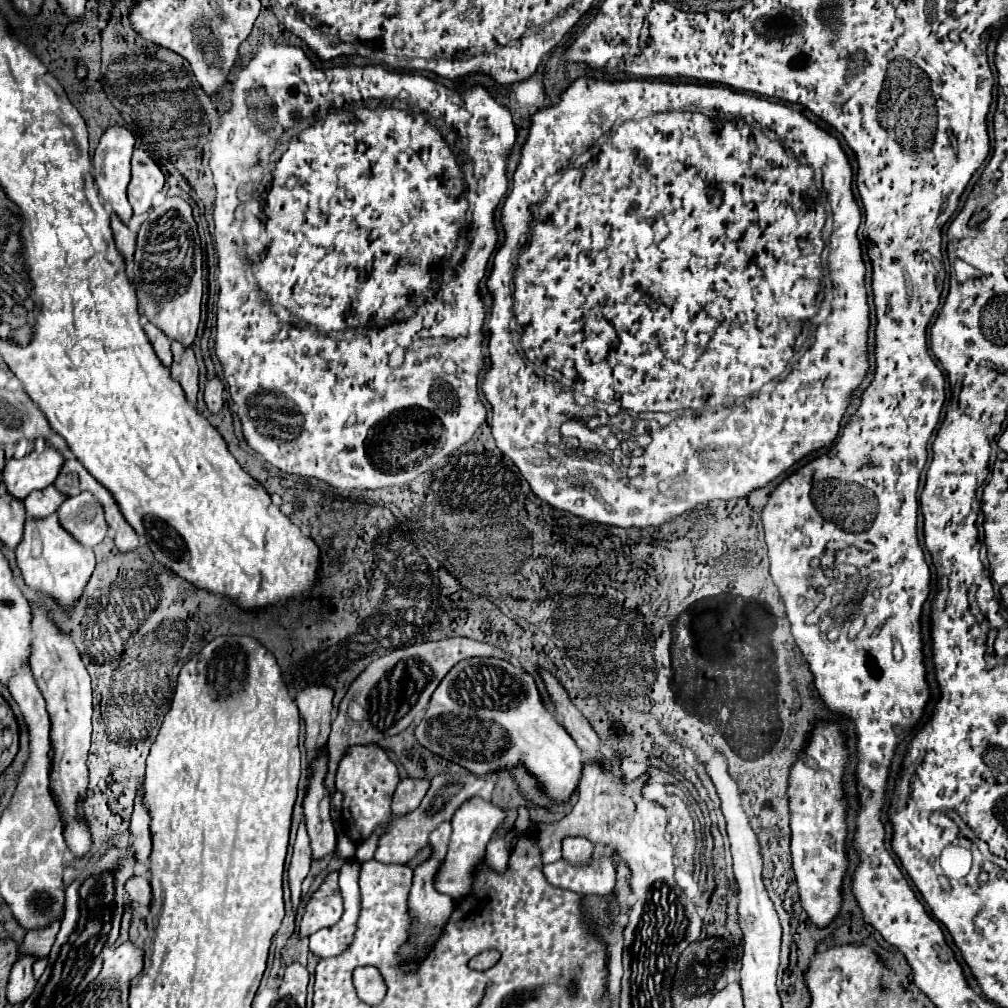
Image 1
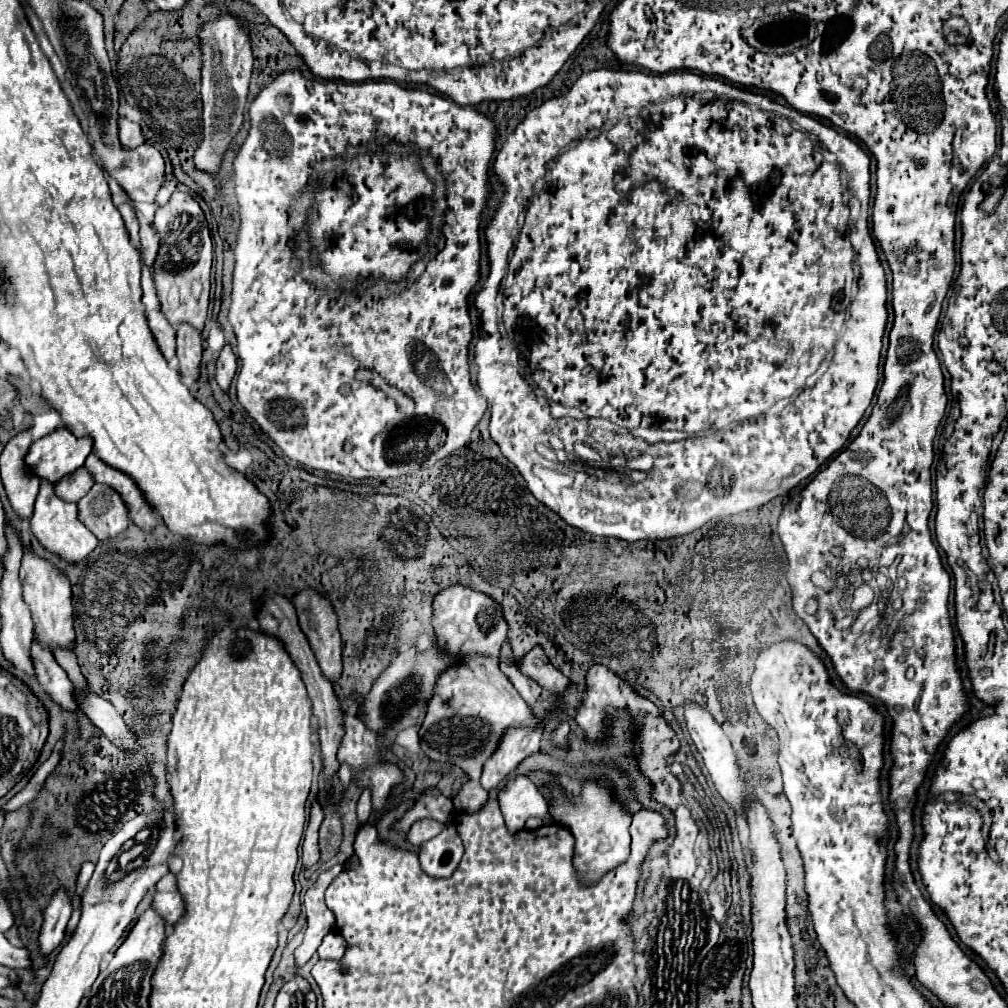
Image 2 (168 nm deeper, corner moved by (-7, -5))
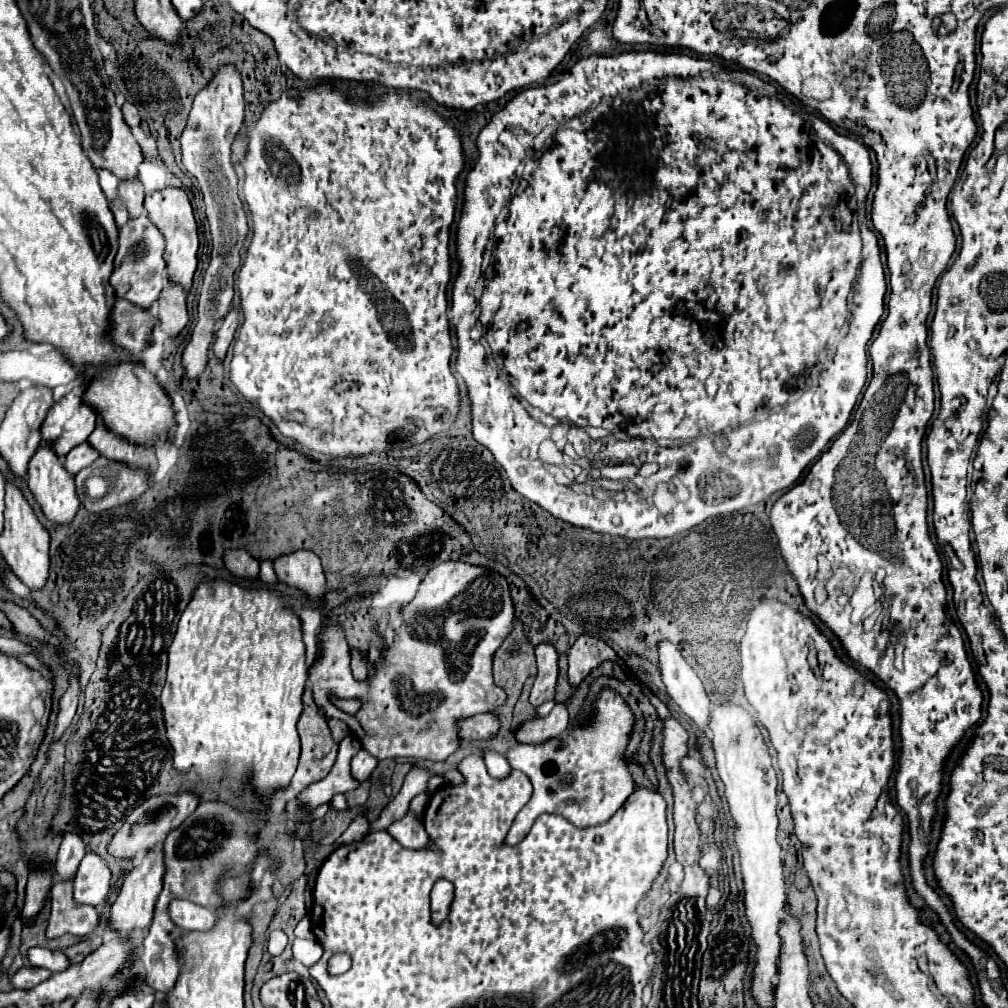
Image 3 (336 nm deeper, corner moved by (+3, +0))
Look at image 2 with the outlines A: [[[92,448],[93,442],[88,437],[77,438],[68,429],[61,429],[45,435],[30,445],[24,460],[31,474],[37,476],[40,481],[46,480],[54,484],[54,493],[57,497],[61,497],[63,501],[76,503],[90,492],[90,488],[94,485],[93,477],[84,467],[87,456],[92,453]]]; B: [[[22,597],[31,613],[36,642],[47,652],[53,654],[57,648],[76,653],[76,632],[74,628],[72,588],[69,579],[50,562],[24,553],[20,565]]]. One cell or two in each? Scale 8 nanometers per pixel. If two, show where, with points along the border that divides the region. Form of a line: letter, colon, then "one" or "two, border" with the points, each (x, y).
A: two, border (83, 467), (79, 467), (64, 475), (54, 485)
B: one

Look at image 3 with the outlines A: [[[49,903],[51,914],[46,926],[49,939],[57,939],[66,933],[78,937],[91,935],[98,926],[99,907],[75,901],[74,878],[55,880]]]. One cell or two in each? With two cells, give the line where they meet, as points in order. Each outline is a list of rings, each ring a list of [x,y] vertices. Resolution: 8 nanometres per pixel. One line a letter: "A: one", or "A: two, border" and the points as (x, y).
A: one

